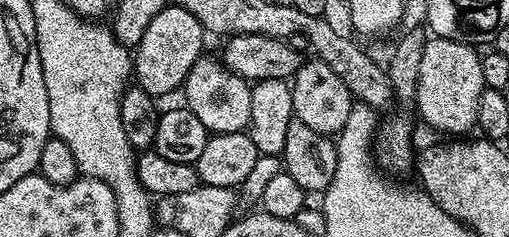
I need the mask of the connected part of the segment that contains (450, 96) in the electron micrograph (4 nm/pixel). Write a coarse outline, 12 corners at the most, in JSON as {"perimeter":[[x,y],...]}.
{"perimeter":[[429,38],[414,107],[436,131],[473,130],[486,90],[475,46]]}

